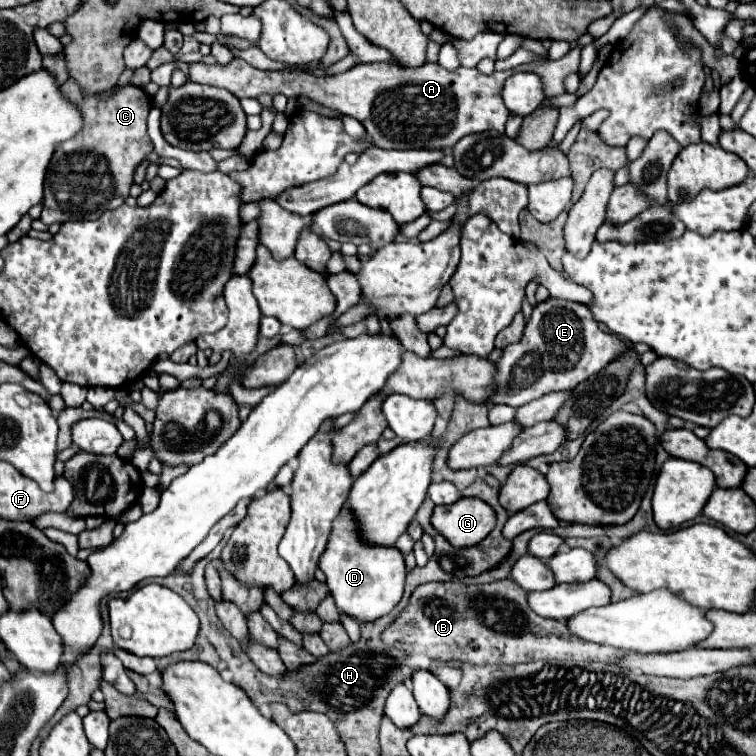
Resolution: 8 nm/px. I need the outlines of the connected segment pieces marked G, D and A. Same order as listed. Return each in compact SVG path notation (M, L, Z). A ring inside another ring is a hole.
M462 497L452 505L434 507L430 523L454 547L474 547L494 529L496 515L488 503Z
M346 507L332 525L328 547L320 557L320 569L326 575L326 585L336 607L356 621L372 623L388 615L400 603L404 593L406 567L402 553L396 547L366 547L354 517Z
M576 45L558 61L528 63L510 71L494 71L492 75L482 75L478 69L466 67L448 71L436 63L426 63L416 69L404 69L396 63L358 63L344 73L318 77L302 69L262 71L248 65L244 59L234 59L226 67L192 63L190 81L228 89L238 99L256 99L260 95L274 97L278 93L288 99L308 97L328 109L358 119L374 139L374 145L382 149L446 149L470 133L490 129L504 133L510 111L500 97L500 87L516 71L532 71L542 77L545 98L562 95L564 77L578 71L580 51L582 45Z

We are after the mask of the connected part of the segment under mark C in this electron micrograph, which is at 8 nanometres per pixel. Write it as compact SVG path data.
M68 79L62 85L62 95L80 107L84 123L82 131L78 131L74 139L60 143L54 149L54 159L50 159L50 167L46 171L48 187L44 187L44 211L40 215L40 221L46 225L80 221L88 217L94 219L108 209L118 209L130 193L134 169L152 151L152 141L146 133L146 117L152 101L140 87L116 87L116 93L110 99L98 99L98 95L84 97L78 85Z

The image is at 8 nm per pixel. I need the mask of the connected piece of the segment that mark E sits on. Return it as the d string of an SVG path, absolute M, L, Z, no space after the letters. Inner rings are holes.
M548 299L534 307L522 341L506 347L494 363L496 391L484 405L520 407L552 391L570 391L586 377L602 371L622 351L626 351L626 345L614 335L600 331L586 305Z

